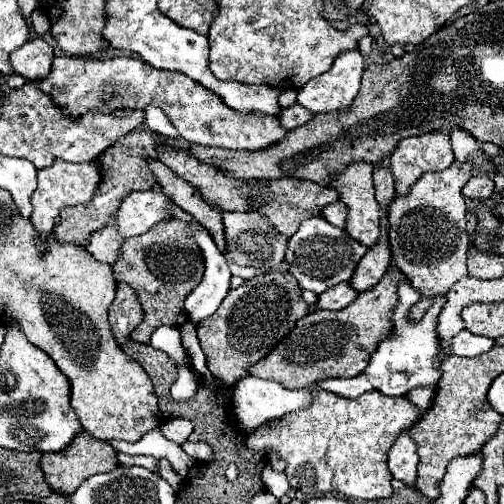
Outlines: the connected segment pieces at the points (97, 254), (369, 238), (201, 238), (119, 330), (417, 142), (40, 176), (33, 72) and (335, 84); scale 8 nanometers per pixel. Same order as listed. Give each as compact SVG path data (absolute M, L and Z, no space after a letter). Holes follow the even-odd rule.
M109 222L107 226L103 226L101 230L93 232L89 236L89 242L83 246L95 260L99 262L115 262L115 258L119 258L119 246L123 244L123 240L119 238L119 232L115 230L115 224Z
M353 162L345 170L335 174L331 184L329 184L329 188L337 190L339 200L347 206L347 220L345 220L347 234L353 240L365 244L367 248L375 246L379 236L381 236L381 224L379 224L381 210L379 210L379 204L375 200L375 188L371 172L373 172L373 164L369 164L369 162ZM343 188L349 188L349 190L343 190Z
M173 202L169 204L169 208L171 208L171 212L173 212L173 216L175 216L175 218L179 218L181 222L185 222L185 224L191 228L191 236L195 238L195 242L197 242L197 246L201 248L201 254L203 254L203 262L205 262L203 280L201 280L201 282L199 282L199 284L191 290L191 294L187 294L187 298L185 298L185 310L187 310L187 314L189 314L189 322L199 324L203 318L211 316L211 314L219 308L221 300L223 300L223 298L225 298L225 294L229 292L231 272L229 272L229 266L227 266L225 256L219 252L219 248L215 246L215 242L213 242L213 238L209 236L209 232L207 232L203 226L199 226L199 222L195 222L195 218L193 218L191 214L183 212L183 210L181 210L181 208L177 208Z
M117 284L117 294L109 306L109 326L119 346L125 344L129 334L139 326L143 318L135 292L127 284Z
M433 131L403 138L391 154L395 190L399 190L399 194L407 194L423 172L443 170L443 166L449 166L453 161L454 153L447 134Z
M101 156L93 158L87 164L69 164L61 158L55 158L55 162L47 168L41 168L37 172L37 190L31 196L31 204L33 204L33 214L31 214L31 222L35 224L35 228L41 234L49 234L53 228L53 220L61 214L61 210L65 206L75 206L75 204L87 204L95 190L99 188L99 182L103 178L101 172Z
M31 38L21 48L11 52L9 62L15 74L21 74L27 80L35 80L49 74L53 58L53 48L43 38Z
M359 48L341 52L341 54L335 58L333 66L331 66L325 74L309 80L309 82L299 90L299 94L297 94L297 104L301 104L303 108L307 108L307 110L313 112L313 114L319 114L319 112L335 112L335 110L345 110L345 108L349 108L349 106L353 104L357 92L359 92L359 84L361 84L363 70L365 70L365 64L363 64L363 54L359 52Z

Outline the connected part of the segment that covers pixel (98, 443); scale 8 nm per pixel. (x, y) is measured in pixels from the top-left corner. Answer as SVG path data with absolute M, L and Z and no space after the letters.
M87 432L75 434L71 444L59 452L45 452L41 456L39 464L41 464L41 470L43 470L49 486L59 494L71 494L71 490L77 490L77 486L83 478L89 478L97 472L111 472L119 466L119 462L115 462L115 450L111 448L111 444L103 442L103 440L95 440Z

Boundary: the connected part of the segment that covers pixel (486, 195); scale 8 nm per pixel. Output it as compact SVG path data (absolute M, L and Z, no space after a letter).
M471 176L463 186L463 194L473 200L490 201L495 191L493 180L489 176Z

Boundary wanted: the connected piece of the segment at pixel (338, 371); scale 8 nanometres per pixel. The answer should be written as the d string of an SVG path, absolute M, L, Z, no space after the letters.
M389 268L385 276L367 292L361 292L347 308L339 312L315 310L297 320L295 328L257 364L249 366L249 374L275 380L285 388L307 388L327 378L353 378L365 370L377 344L391 330L391 310L397 302L397 282L405 280L399 270Z

